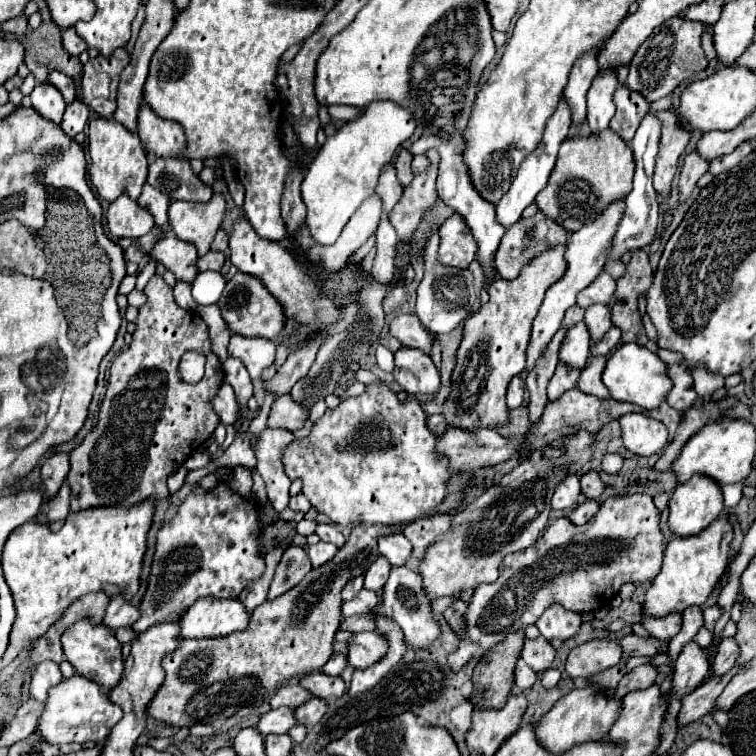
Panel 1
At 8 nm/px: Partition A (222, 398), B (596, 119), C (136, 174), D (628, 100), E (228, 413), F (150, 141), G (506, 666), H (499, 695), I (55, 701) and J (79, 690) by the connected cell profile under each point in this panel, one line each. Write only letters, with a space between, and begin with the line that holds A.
A E
B
C
D
F
G H
I J

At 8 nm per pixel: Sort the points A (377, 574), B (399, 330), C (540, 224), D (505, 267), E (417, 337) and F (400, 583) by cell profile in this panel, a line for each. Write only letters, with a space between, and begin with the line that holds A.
A
B E
C D
F

